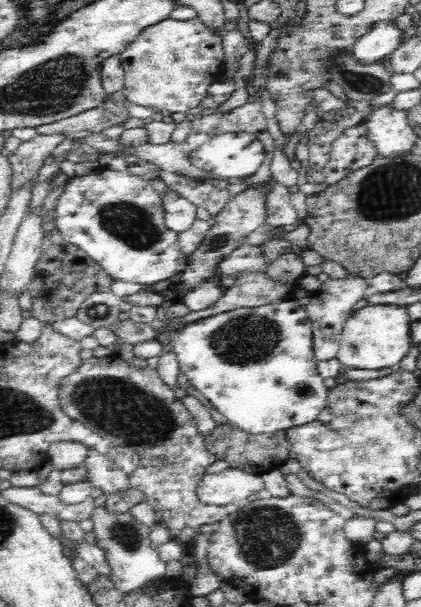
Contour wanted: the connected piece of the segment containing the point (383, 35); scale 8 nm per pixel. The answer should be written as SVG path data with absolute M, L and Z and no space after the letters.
M377 23L371 32L366 32L364 36L361 36L354 43L354 46L351 48L352 58L356 61L356 64L360 66L370 66L370 64L382 65L389 54L400 46L402 36L402 30L400 30L395 23Z

